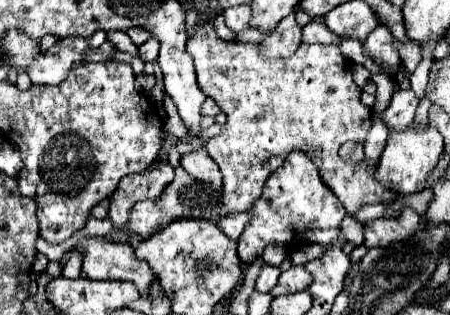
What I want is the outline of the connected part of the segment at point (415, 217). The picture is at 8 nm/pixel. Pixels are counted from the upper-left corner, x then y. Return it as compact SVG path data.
M404 209L398 219L376 219L364 229L364 245L372 247L388 247L396 241L410 239L420 225L420 215L414 209Z

